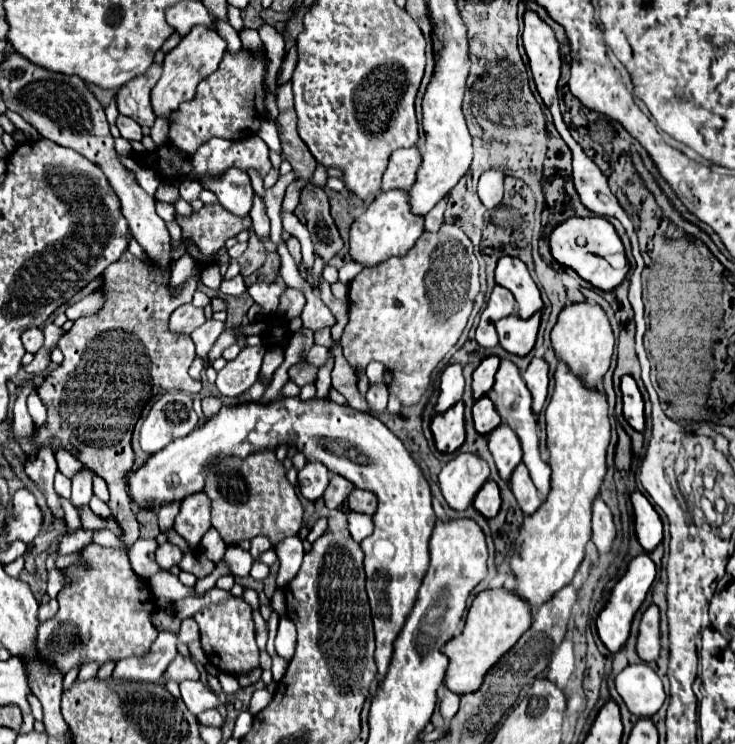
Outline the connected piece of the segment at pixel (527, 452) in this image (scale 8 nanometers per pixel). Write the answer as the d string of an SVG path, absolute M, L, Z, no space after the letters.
M503 359L501 365L499 365L499 371L495 375L491 401L495 403L497 413L501 415L503 423L507 423L517 433L517 437L521 441L521 447L523 447L523 463L531 471L531 479L535 483L535 487L539 489L539 495L547 495L549 489L551 489L551 469L539 457L539 435L537 435L539 427L537 427L537 415L533 413L533 407L531 407L533 405L533 397L531 397L531 391L527 389L527 385L525 385L525 381L521 377L519 367L513 361L509 361L509 359Z

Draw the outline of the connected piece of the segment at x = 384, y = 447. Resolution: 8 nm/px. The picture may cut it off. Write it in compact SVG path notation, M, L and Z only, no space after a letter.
M279 397L271 403L251 401L223 407L187 437L153 453L127 477L129 503L137 509L157 511L163 505L201 491L217 459L245 459L259 451L277 451L281 445L287 445L289 449L293 445L295 451L301 451L307 457L307 461L319 461L329 471L349 479L355 487L373 491L379 497L373 515L375 531L361 543L361 547L365 553L367 595L375 625L377 675L383 679L391 663L393 641L401 633L427 573L429 541L437 517L431 507L429 483L419 465L377 417L361 413L349 405L337 405L327 397L315 397L309 401L301 401L299 397Z

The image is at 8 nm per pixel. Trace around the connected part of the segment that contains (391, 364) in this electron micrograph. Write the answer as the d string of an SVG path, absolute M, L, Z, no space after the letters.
M447 223L439 229L439 233L423 233L423 237L419 237L419 241L415 243L415 247L409 249L407 255L403 255L403 257L391 257L389 261L383 261L383 263L379 263L379 265L375 265L375 267L363 269L363 271L349 283L349 323L347 323L347 327L345 327L345 331L343 331L343 337L341 337L341 341L339 341L341 347L343 347L343 355L345 355L345 359L349 361L349 365L351 365L353 369L357 369L357 367L365 369L371 361L383 363L385 369L391 373L391 383L387 383L389 393L395 395L395 397L403 403L403 407L417 405L417 403L421 401L421 397L425 395L425 391L429 389L429 385L431 385L431 373L433 373L433 369L435 369L435 367L439 365L439 361L449 353L449 349L455 347L457 339L461 337L461 333L463 333L463 329L465 329L465 325L467 325L467 319L469 319L469 315L471 315L471 311L473 311L473 303L475 303L477 293L479 293L479 263L477 263L477 257L475 257L475 253L473 253L473 243L471 243L471 239L469 239L457 225L447 225Z

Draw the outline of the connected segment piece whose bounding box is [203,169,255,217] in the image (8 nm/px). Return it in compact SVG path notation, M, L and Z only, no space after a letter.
M231 169L231 173L227 173L227 177L223 177L223 181L219 181L219 185L215 185L215 181L211 181L211 185L203 185L205 189L211 189L219 203L239 215L239 217L247 217L253 209L253 187L249 181L249 175L239 171L239 169Z

